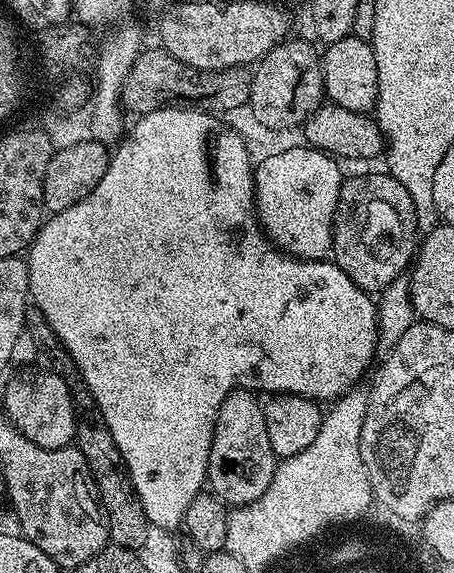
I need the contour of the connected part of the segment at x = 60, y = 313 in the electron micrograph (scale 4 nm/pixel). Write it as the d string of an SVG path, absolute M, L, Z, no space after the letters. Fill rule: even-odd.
M172 105L165 109L157 109L148 115L138 116L130 124L127 134L123 136L122 143L114 148L111 160L109 161L109 169L105 169L105 177L101 177L101 181L97 181L97 189L93 189L93 193L89 193L89 197L81 197L81 201L77 201L77 205L69 205L69 209L57 211L46 229L48 229L48 232L41 236L41 242L37 245L37 256L32 258L32 265L28 271L29 281L31 282L30 298L33 300L34 306L39 308L39 312L47 318L47 326L50 330L54 331L55 338L61 344L62 350L68 351L71 354L71 359L75 362L76 372L81 376L81 383L83 379L84 384L82 383L82 386L87 394L93 397L93 401L97 401L97 405L101 409L101 417L105 417L105 425L109 429L109 433L113 433L113 441L117 441L117 449L121 449L121 457L129 469L131 480L135 486L135 492L145 509L147 522L151 524L152 528L159 528L171 533L175 531L174 527L179 529L184 526L186 510L189 509L189 505L193 505L194 499L201 494L207 483L209 449L213 445L213 429L217 425L217 413L225 399L229 397L231 391L236 389L256 393L271 391L267 393L286 393L289 395L300 395L306 399L316 401L324 401L323 399L334 401L352 390L358 384L355 382L367 370L370 372L373 364L376 362L375 355L377 356L379 351L379 308L376 300L359 288L350 279L348 273L343 272L339 268L336 262L328 261L327 259L297 259L295 256L289 255L286 251L276 247L267 238L263 228L259 225L259 216L255 209L255 167L245 147L245 141L233 129L227 127L223 123L222 118L216 117L214 114L198 109L190 111L187 107Z

